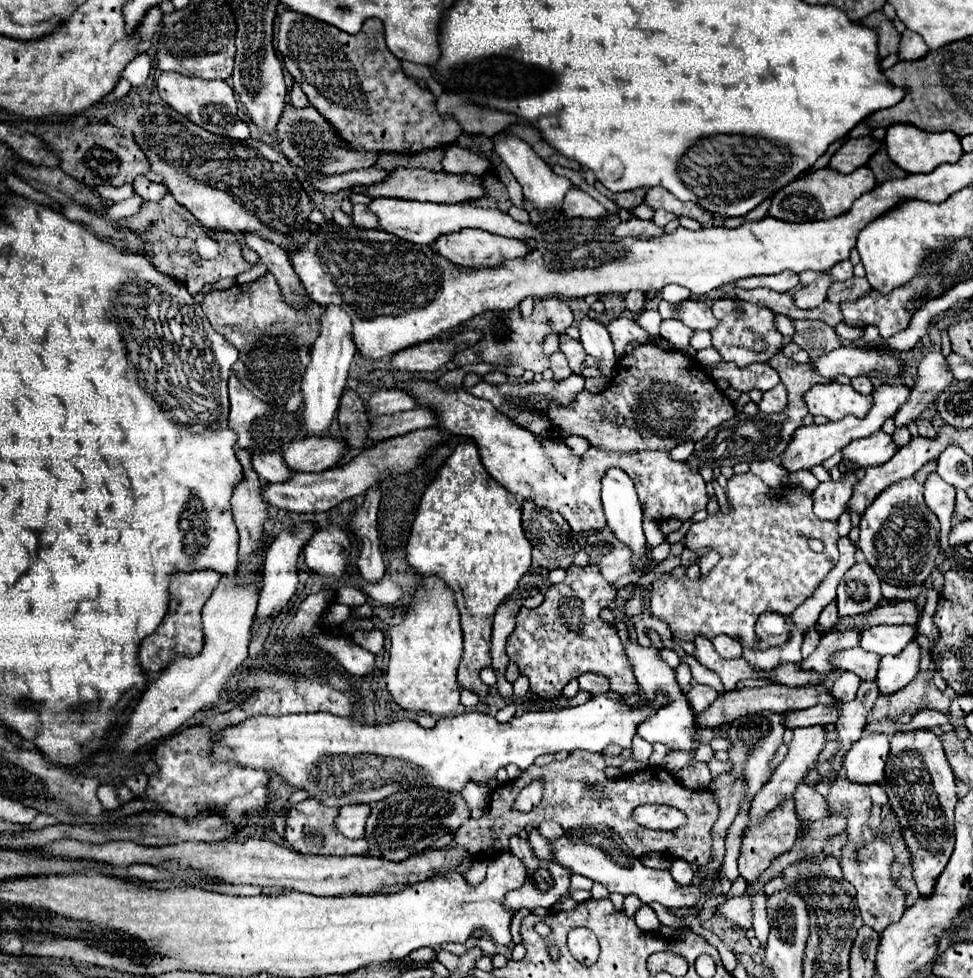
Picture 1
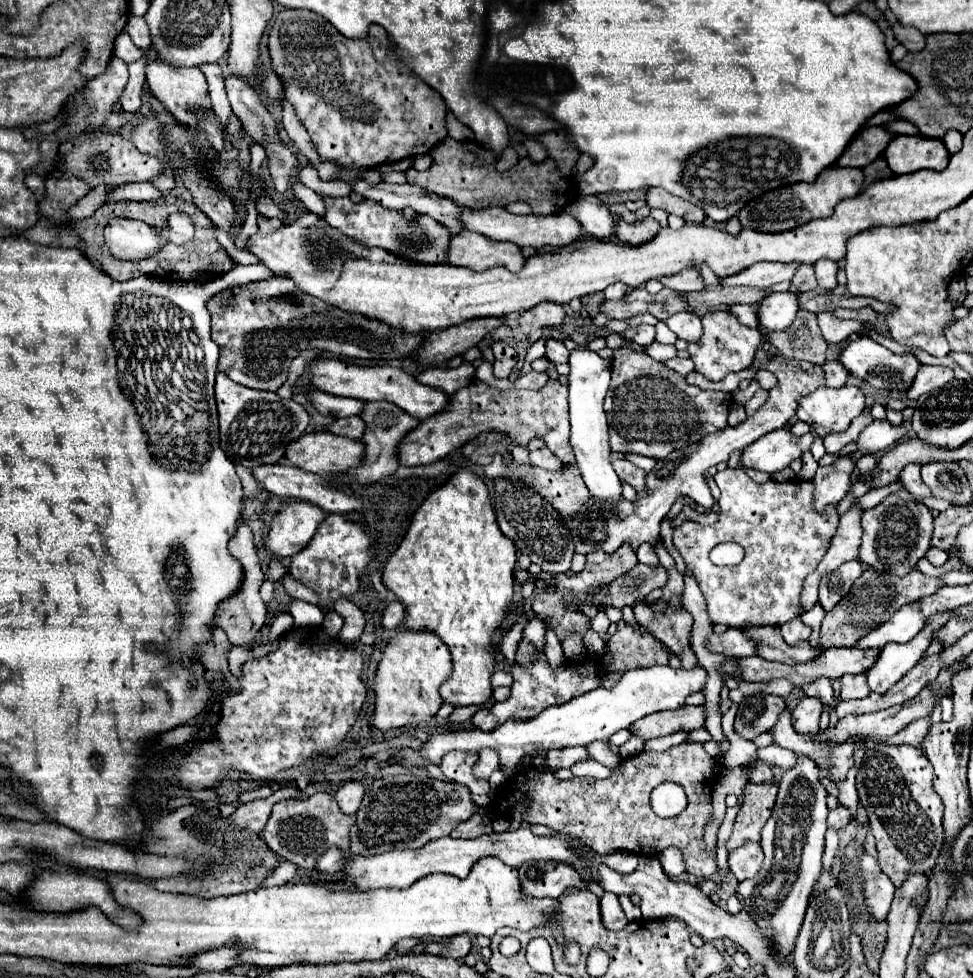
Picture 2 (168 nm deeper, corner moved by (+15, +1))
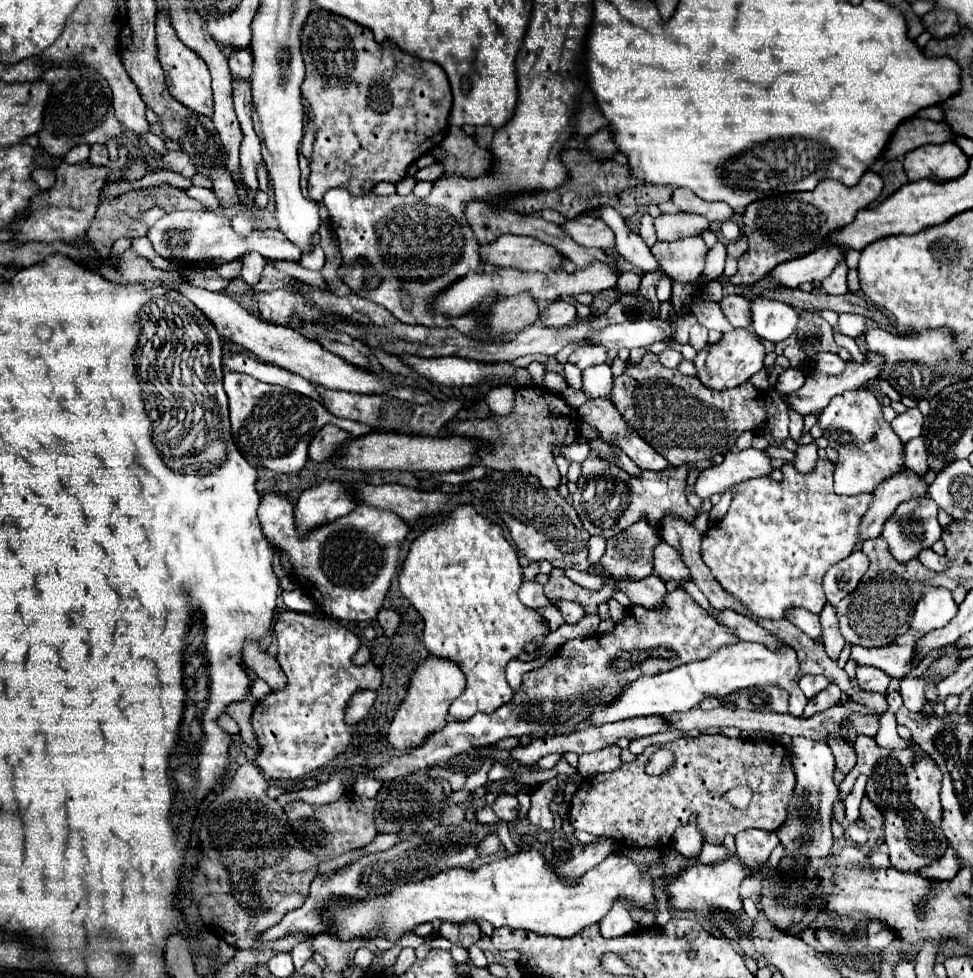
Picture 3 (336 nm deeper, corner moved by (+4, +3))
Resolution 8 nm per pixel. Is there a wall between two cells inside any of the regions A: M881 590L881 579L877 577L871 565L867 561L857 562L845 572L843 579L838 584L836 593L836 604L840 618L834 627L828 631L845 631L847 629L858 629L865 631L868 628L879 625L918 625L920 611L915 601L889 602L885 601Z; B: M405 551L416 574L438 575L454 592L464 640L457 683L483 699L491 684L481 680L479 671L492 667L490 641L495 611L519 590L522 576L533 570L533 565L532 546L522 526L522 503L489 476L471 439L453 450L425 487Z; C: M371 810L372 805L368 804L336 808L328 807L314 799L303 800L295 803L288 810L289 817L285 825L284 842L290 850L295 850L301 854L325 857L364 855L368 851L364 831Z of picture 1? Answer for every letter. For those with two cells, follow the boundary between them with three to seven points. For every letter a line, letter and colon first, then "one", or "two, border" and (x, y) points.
A: two, border (884, 600), (869, 611), (840, 616)
B: one
C: two, border (340, 808), (333, 818), (333, 826), (349, 838), (363, 838)

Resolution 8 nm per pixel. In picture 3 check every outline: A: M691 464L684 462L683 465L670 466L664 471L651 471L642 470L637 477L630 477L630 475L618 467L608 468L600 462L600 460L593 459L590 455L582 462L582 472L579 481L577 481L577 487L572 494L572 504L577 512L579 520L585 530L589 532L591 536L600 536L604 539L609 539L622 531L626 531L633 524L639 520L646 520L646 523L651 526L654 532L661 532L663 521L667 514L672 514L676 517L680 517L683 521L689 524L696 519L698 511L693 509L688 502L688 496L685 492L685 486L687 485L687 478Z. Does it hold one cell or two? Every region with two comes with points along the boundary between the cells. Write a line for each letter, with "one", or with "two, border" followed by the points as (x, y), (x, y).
A: one

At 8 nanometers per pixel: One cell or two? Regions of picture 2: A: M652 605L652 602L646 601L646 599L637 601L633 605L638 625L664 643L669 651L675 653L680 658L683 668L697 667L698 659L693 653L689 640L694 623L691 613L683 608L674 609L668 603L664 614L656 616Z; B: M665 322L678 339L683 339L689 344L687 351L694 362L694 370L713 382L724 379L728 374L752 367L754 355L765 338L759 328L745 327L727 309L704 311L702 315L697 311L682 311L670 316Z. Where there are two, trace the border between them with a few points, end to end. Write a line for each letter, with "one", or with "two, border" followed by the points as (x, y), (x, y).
A: one
B: two, border (701, 315), (702, 333), (695, 342), (689, 344)

